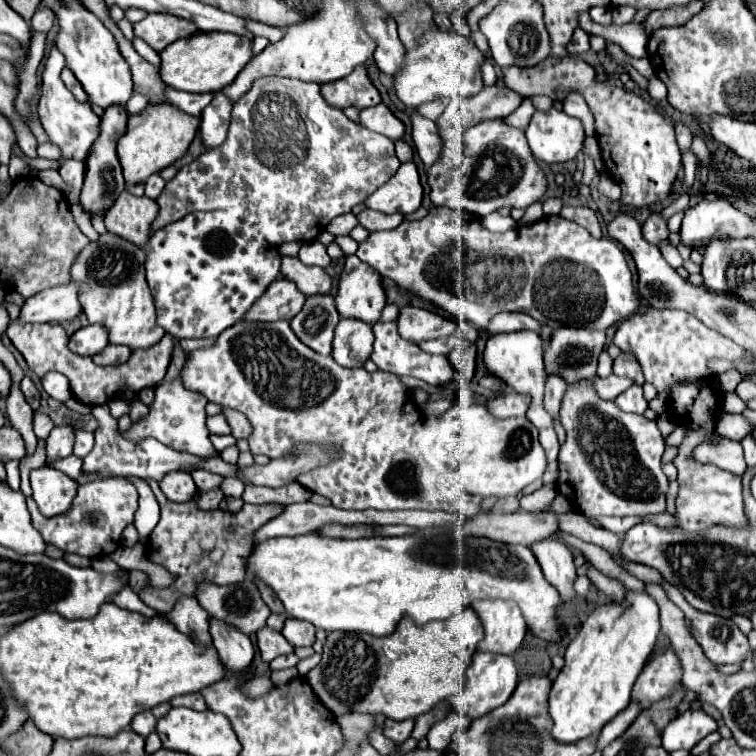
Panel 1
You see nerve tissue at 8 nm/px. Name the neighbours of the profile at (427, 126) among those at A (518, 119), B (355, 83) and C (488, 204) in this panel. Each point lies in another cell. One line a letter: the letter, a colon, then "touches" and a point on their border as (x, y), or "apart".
A: apart
B: apart
C: touches (441, 151)

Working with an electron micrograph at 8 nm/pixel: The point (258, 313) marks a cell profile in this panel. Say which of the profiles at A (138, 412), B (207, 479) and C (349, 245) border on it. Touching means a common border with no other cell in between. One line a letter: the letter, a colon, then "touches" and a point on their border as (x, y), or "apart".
A: apart
B: apart
C: apart

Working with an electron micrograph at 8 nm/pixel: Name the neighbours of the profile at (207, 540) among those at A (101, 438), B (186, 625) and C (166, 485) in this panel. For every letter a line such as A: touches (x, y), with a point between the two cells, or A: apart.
A: touches (152, 477)
B: touches (177, 603)
C: touches (169, 499)

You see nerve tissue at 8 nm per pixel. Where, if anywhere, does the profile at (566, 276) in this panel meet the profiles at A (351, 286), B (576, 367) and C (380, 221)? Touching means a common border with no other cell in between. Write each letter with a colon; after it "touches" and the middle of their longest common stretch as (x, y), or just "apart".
A: touches (368, 265)
B: touches (579, 328)
C: touches (387, 229)

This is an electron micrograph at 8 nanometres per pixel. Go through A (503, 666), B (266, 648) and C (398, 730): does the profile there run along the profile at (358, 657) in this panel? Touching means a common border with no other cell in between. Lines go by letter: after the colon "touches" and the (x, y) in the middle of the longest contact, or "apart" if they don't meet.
A: touches (469, 668)
B: apart
C: touches (399, 720)

